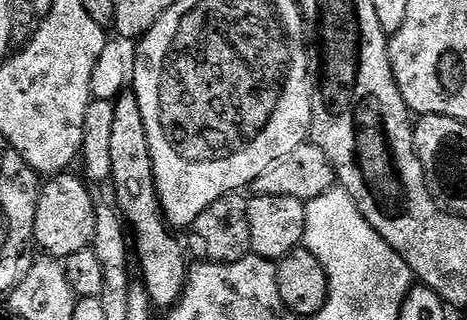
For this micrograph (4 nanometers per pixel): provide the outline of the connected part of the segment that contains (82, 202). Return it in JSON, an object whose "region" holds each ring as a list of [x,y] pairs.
{"region":[[[64,173],[51,177],[42,184],[35,218],[34,246],[44,251],[44,256],[55,261],[65,261],[73,253],[88,250],[94,244],[97,229],[97,202],[91,191],[75,176]]]}

